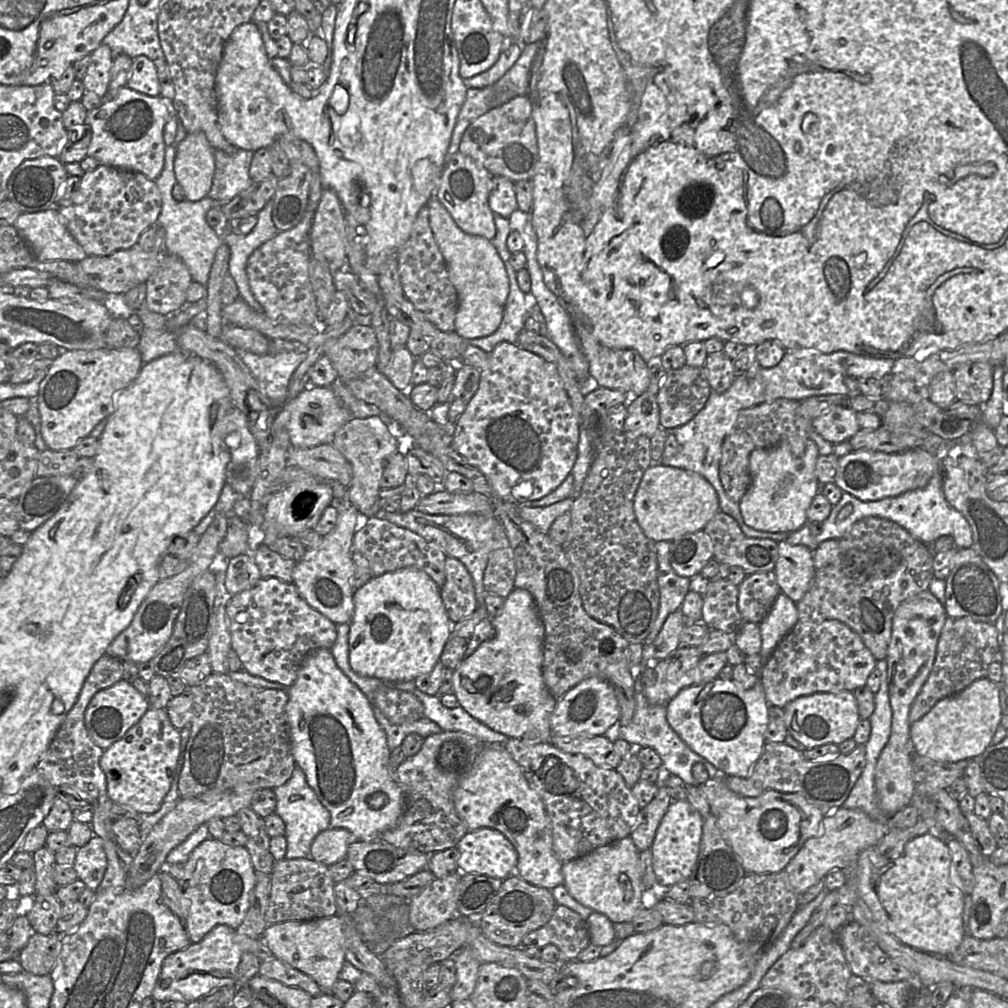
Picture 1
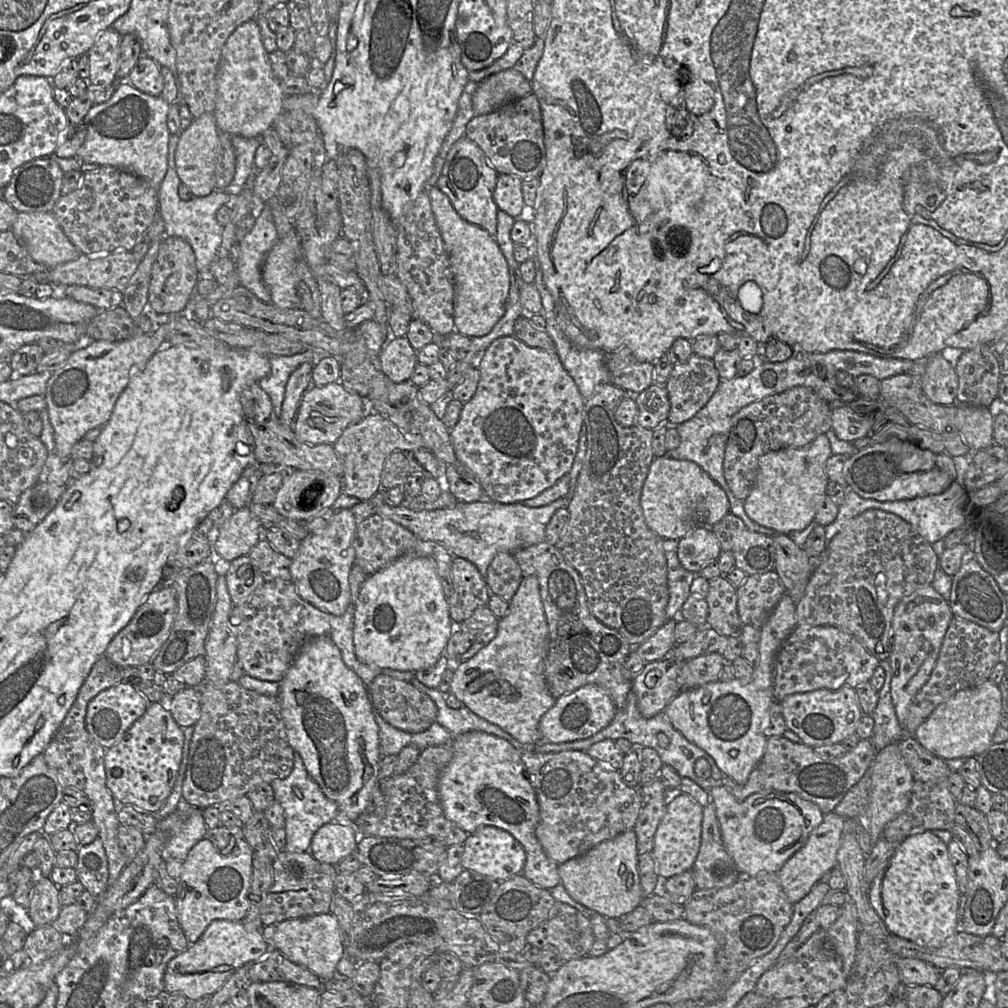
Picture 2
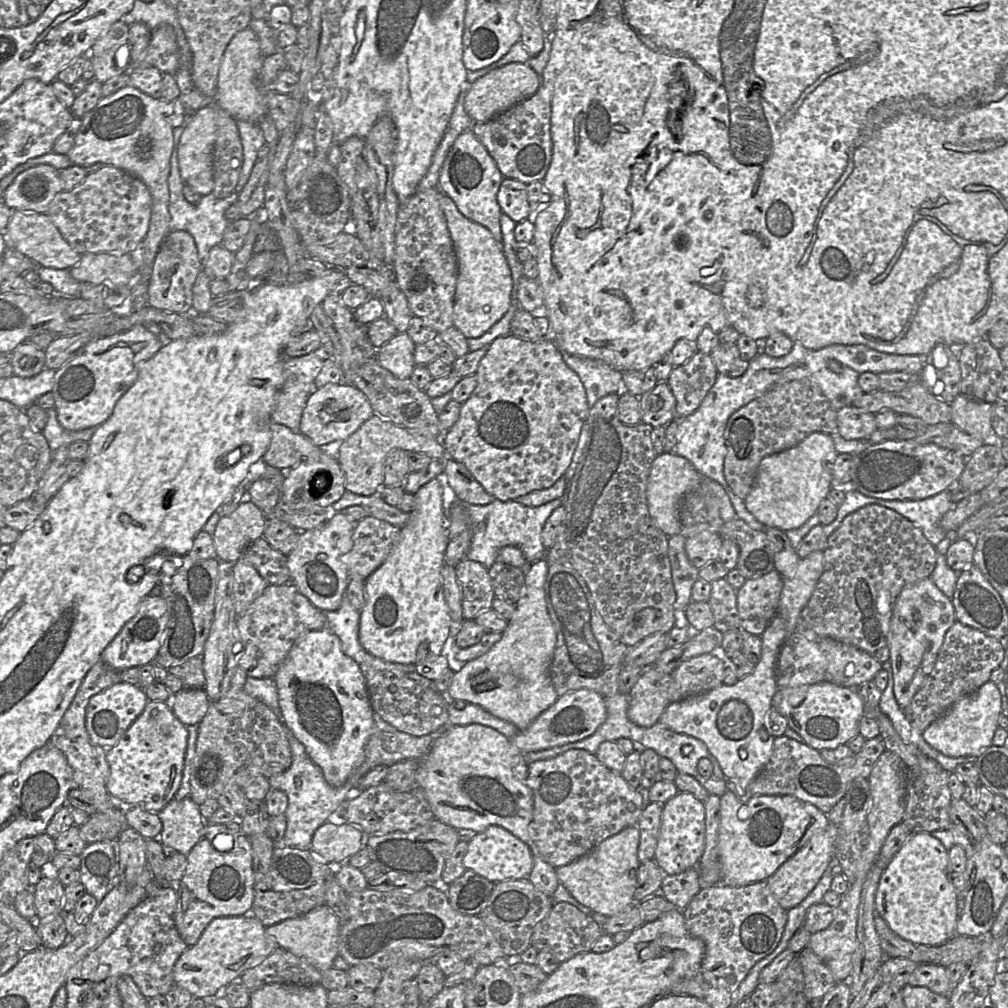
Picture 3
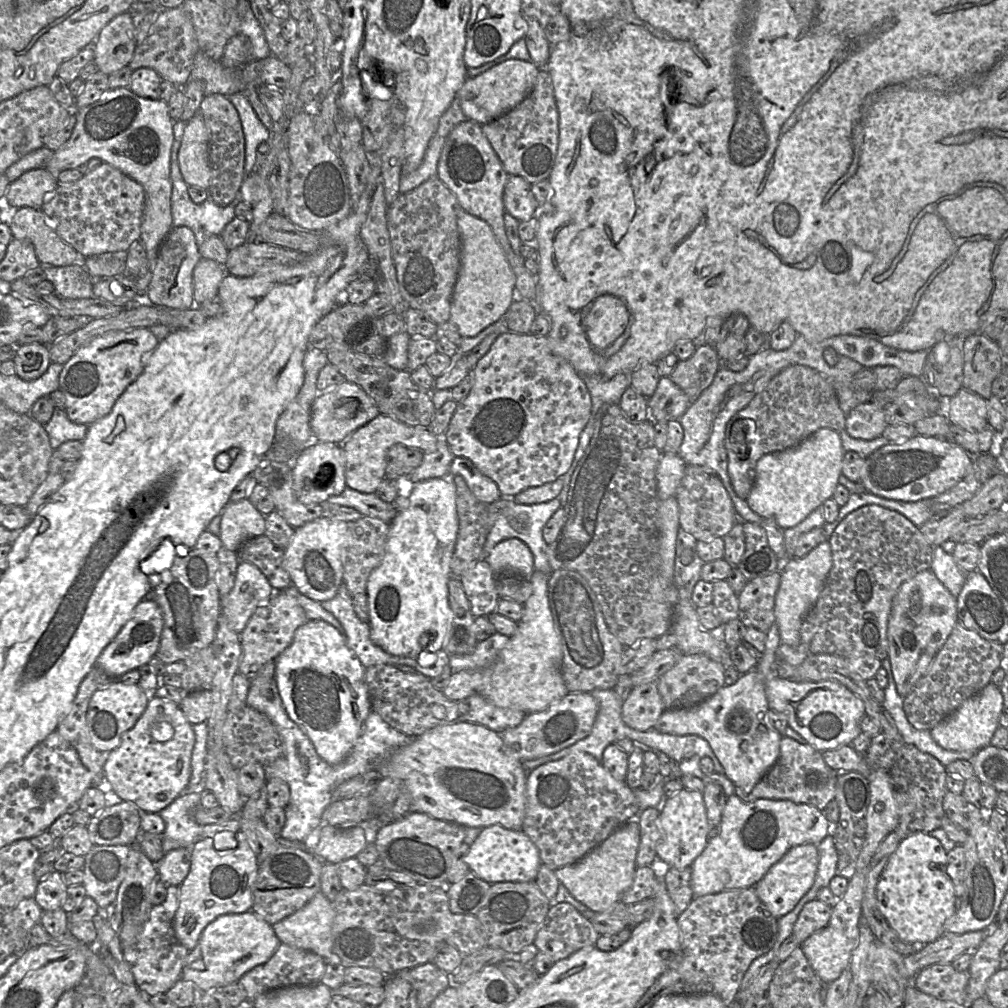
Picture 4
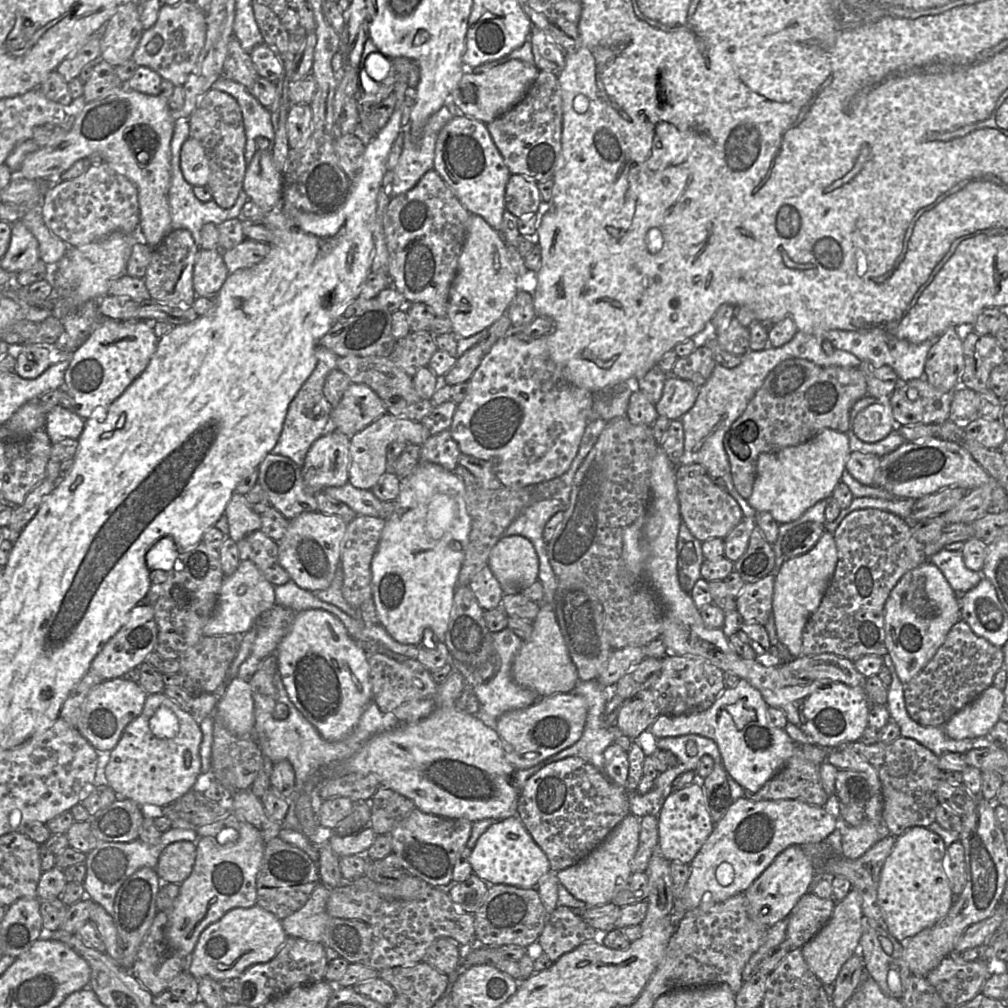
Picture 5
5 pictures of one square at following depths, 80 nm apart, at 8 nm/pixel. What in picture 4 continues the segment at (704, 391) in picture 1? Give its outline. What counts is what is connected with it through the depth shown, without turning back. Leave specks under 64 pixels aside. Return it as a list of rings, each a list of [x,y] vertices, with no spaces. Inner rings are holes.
[[[699,342],[692,356],[678,361],[669,377],[692,403],[711,384],[719,368],[715,348]]]

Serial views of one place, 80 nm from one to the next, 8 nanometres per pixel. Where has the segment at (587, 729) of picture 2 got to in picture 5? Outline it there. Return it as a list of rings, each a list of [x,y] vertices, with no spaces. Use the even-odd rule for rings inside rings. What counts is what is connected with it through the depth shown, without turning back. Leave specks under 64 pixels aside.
[[[557,693],[538,699],[532,705],[510,710],[496,720],[495,731],[503,740],[509,763],[517,770],[527,769],[574,745],[582,736],[588,703],[571,693]]]

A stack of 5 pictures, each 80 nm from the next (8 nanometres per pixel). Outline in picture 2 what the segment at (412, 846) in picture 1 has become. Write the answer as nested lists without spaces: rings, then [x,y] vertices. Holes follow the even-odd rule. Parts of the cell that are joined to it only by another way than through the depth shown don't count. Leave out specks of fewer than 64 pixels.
[[[452,741],[423,749],[417,761],[403,774],[381,780],[370,807],[354,823],[366,836],[399,839],[432,839],[446,847],[463,844],[469,833],[449,820],[441,806],[438,783],[454,756]]]

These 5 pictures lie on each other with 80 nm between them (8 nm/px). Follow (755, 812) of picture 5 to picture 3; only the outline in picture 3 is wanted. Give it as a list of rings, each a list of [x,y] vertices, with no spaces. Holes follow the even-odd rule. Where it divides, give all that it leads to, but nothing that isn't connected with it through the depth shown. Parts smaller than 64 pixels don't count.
[[[730,790],[720,796],[718,854],[721,871],[717,885],[739,887],[766,881],[815,833],[830,823],[827,815],[815,805],[792,795],[753,796],[744,805],[749,809],[749,817],[741,820],[737,814],[743,803]]]

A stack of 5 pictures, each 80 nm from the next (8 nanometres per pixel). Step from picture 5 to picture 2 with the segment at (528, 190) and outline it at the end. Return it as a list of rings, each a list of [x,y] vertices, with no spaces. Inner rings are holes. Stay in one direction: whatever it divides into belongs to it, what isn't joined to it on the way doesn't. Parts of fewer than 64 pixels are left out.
[[[498,174],[493,200],[498,209],[518,219],[523,206],[522,180],[514,175]]]

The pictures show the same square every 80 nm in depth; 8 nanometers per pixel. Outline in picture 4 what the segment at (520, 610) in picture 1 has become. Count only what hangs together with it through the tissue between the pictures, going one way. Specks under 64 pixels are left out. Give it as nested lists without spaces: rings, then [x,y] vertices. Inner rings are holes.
[[[535,570],[529,577],[532,594],[523,604],[523,615],[518,623],[516,633],[510,637],[508,644],[500,652],[498,659],[488,668],[479,670],[462,670],[453,673],[442,693],[452,701],[466,700],[473,694],[488,699],[501,708],[516,709],[526,714],[546,710],[551,704],[566,696],[569,692],[562,677],[563,652],[561,640],[556,631],[548,599],[549,575]]]

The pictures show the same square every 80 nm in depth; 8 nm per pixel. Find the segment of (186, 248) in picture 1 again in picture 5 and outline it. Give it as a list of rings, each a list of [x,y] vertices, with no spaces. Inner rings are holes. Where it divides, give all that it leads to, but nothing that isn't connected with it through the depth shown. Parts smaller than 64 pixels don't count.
[[[178,118],[174,121],[173,136],[170,144],[171,151],[171,184],[169,189],[169,206],[171,215],[171,229],[185,229],[188,230],[195,242],[200,247],[201,244],[201,229],[206,223],[213,223],[220,225],[223,222],[241,216],[241,209],[243,205],[249,200],[247,194],[242,190],[235,202],[235,204],[229,209],[223,209],[219,207],[213,200],[209,202],[201,202],[198,200],[194,193],[193,187],[186,182],[183,177],[180,167],[180,152],[183,143],[190,137],[189,119]]]

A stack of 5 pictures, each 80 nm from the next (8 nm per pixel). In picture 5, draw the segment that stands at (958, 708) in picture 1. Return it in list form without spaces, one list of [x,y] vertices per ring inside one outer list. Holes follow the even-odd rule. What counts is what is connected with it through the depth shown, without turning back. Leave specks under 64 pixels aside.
[[[991,685],[953,715],[943,728],[955,740],[988,735],[999,720],[1003,705],[1003,691]]]

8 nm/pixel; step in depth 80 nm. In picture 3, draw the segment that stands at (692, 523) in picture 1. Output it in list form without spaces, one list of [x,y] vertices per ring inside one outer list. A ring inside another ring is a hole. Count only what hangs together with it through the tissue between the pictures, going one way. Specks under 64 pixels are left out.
[[[663,452],[656,456],[650,469],[646,499],[649,514],[655,525],[667,536],[681,534],[680,507],[683,497],[698,487],[708,488],[718,499],[720,516],[724,522],[736,518],[735,510],[723,487],[716,481],[702,475],[684,457],[674,453]]]

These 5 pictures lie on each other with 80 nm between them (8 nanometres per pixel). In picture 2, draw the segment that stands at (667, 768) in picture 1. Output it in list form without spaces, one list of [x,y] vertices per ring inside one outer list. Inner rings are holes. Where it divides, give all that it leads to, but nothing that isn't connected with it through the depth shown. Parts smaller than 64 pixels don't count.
[[[632,689],[627,695],[625,706],[616,711],[613,720],[608,726],[606,726],[593,736],[583,740],[576,740],[573,742],[564,743],[549,743],[541,741],[535,746],[532,746],[532,748],[535,751],[541,753],[560,752],[566,750],[586,751],[591,745],[596,742],[602,741],[604,739],[611,739],[615,741],[619,738],[627,739],[632,744],[640,744],[642,746],[655,749],[660,756],[663,764],[674,767],[681,777],[690,778],[706,791],[709,791],[714,786],[722,785],[721,781],[713,780],[711,779],[711,777],[708,779],[699,778],[694,771],[694,764],[697,759],[704,758],[708,762],[713,762],[715,761],[713,757],[694,743],[687,740],[678,730],[676,730],[672,726],[665,711],[661,711],[651,718],[644,718],[637,708],[637,698]]]

